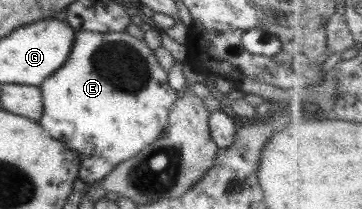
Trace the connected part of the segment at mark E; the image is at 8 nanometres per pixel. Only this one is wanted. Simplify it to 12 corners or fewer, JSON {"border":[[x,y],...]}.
{"border":[[75,31],[38,87],[83,186],[167,126],[177,92],[125,31]]}

